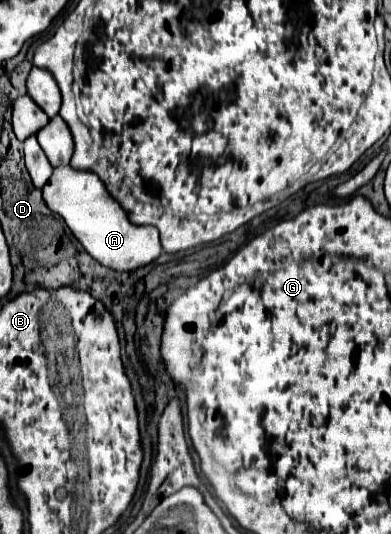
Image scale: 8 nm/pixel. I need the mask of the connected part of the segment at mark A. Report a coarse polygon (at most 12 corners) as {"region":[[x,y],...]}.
{"region":[[57,167],[51,211],[85,251],[135,271],[163,251],[159,231],[131,225],[93,171]]}

